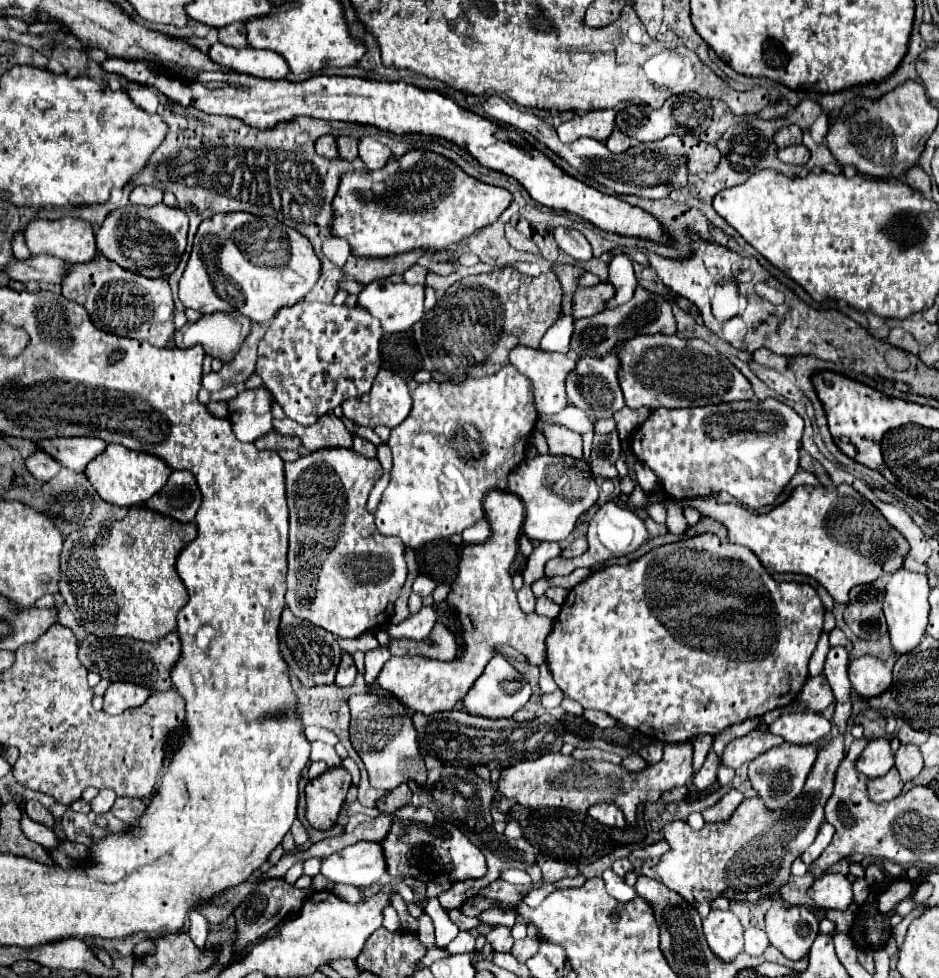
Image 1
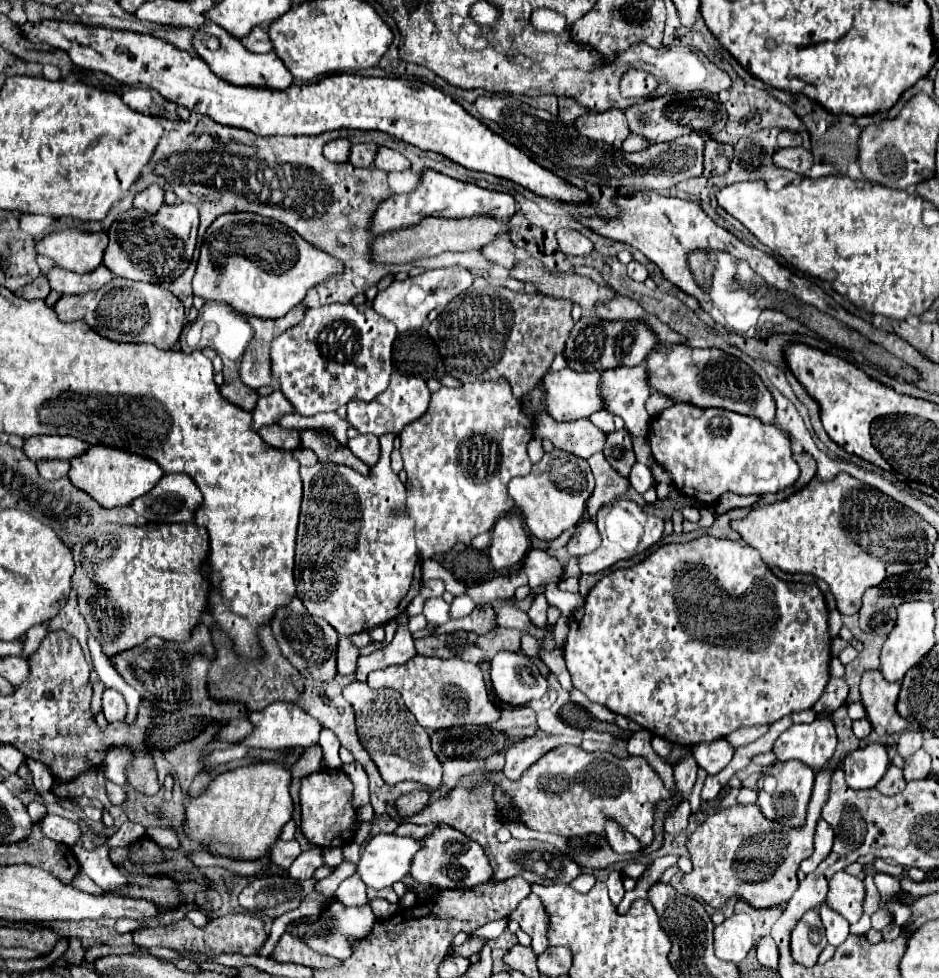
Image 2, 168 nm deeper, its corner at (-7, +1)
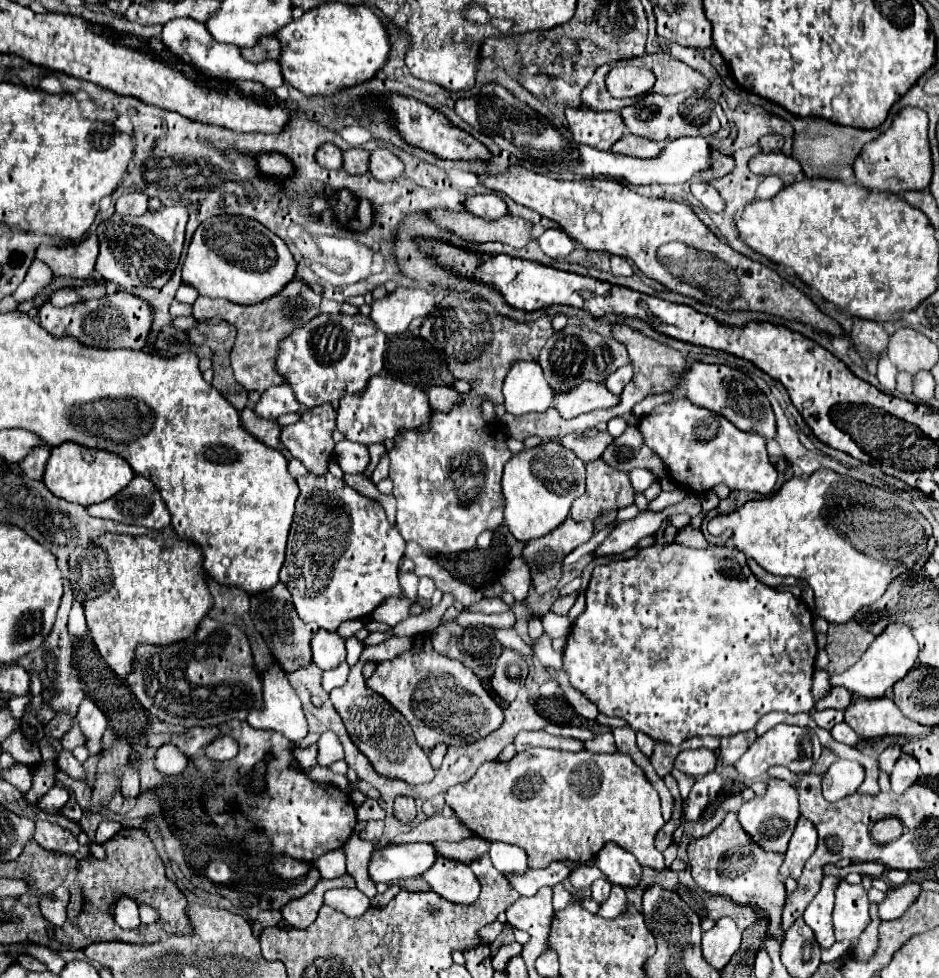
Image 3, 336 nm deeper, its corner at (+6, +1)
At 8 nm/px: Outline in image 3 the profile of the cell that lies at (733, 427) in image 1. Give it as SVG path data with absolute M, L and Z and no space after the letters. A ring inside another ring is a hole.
M683 396L653 408L651 414L641 420L641 434L645 444L667 462L667 470L671 470L669 476L679 482L683 490L703 494L715 484L725 484L731 490L769 496L775 488L777 470L767 456L765 440L759 434L739 430L721 414L695 406Z

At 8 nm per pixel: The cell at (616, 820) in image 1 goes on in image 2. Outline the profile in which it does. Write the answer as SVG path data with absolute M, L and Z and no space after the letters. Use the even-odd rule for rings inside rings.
M612 818L606 822L606 838L612 846L614 852L624 854L624 852L638 852L642 846L636 836L632 836L628 830L624 830L620 824L616 824Z

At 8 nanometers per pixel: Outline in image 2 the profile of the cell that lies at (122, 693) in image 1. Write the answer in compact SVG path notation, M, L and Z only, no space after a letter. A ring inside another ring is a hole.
M108 688L102 696L102 712L106 716L108 722L120 722L126 718L126 710L128 710L128 704L124 700L124 696L114 690L114 688Z

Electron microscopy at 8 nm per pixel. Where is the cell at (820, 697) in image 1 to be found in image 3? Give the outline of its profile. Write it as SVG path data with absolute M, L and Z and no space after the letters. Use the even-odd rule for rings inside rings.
M833 688L831 694L819 704L823 708L837 708L837 710L847 710L851 706L851 700L853 700L853 694L849 690L843 690L843 688Z

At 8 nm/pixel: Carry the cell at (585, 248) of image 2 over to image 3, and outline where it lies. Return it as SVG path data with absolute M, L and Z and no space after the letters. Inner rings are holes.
M559 228L545 230L537 242L541 250L551 258L565 258L575 250L575 242L571 242L571 238L567 238L567 234L563 234Z

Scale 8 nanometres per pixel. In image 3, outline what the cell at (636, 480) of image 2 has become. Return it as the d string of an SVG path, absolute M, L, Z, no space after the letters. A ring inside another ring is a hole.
M633 470L633 472L629 474L629 478L631 478L631 484L635 486L637 492L647 490L647 488L653 484L653 480L655 480L655 476L653 476L649 470Z

